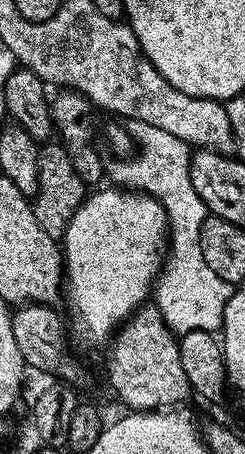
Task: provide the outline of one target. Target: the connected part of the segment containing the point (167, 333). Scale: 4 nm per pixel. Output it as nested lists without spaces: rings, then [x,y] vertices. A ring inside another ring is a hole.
[[[149,303],[137,310],[124,325],[118,328],[112,338],[109,349],[109,385],[117,392],[123,404],[129,405],[133,411],[161,411],[166,407],[177,407],[188,397],[191,390],[187,383],[187,375],[183,375],[183,363],[179,363],[178,338],[172,329],[165,325],[156,304]]]

